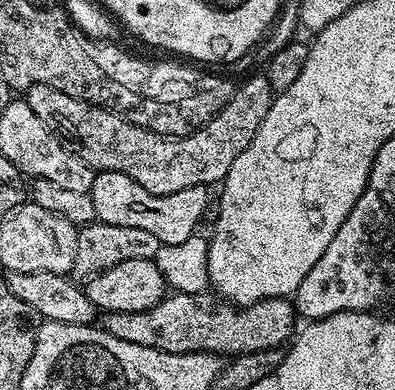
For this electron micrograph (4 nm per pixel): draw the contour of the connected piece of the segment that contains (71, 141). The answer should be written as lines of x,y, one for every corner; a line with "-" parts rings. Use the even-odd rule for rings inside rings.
264,74
252,76
233,91
230,102
210,122
188,136
159,136
125,120
117,112
70,98
70,94
54,90
54,86
30,86
26,89
26,99
30,110
46,122
53,134
96,172
126,174
138,186
150,190
150,194
178,194
186,186
213,186
223,182
230,166
234,166
234,158
250,146
254,134
258,134
258,126
262,126
262,118
270,114
274,93

